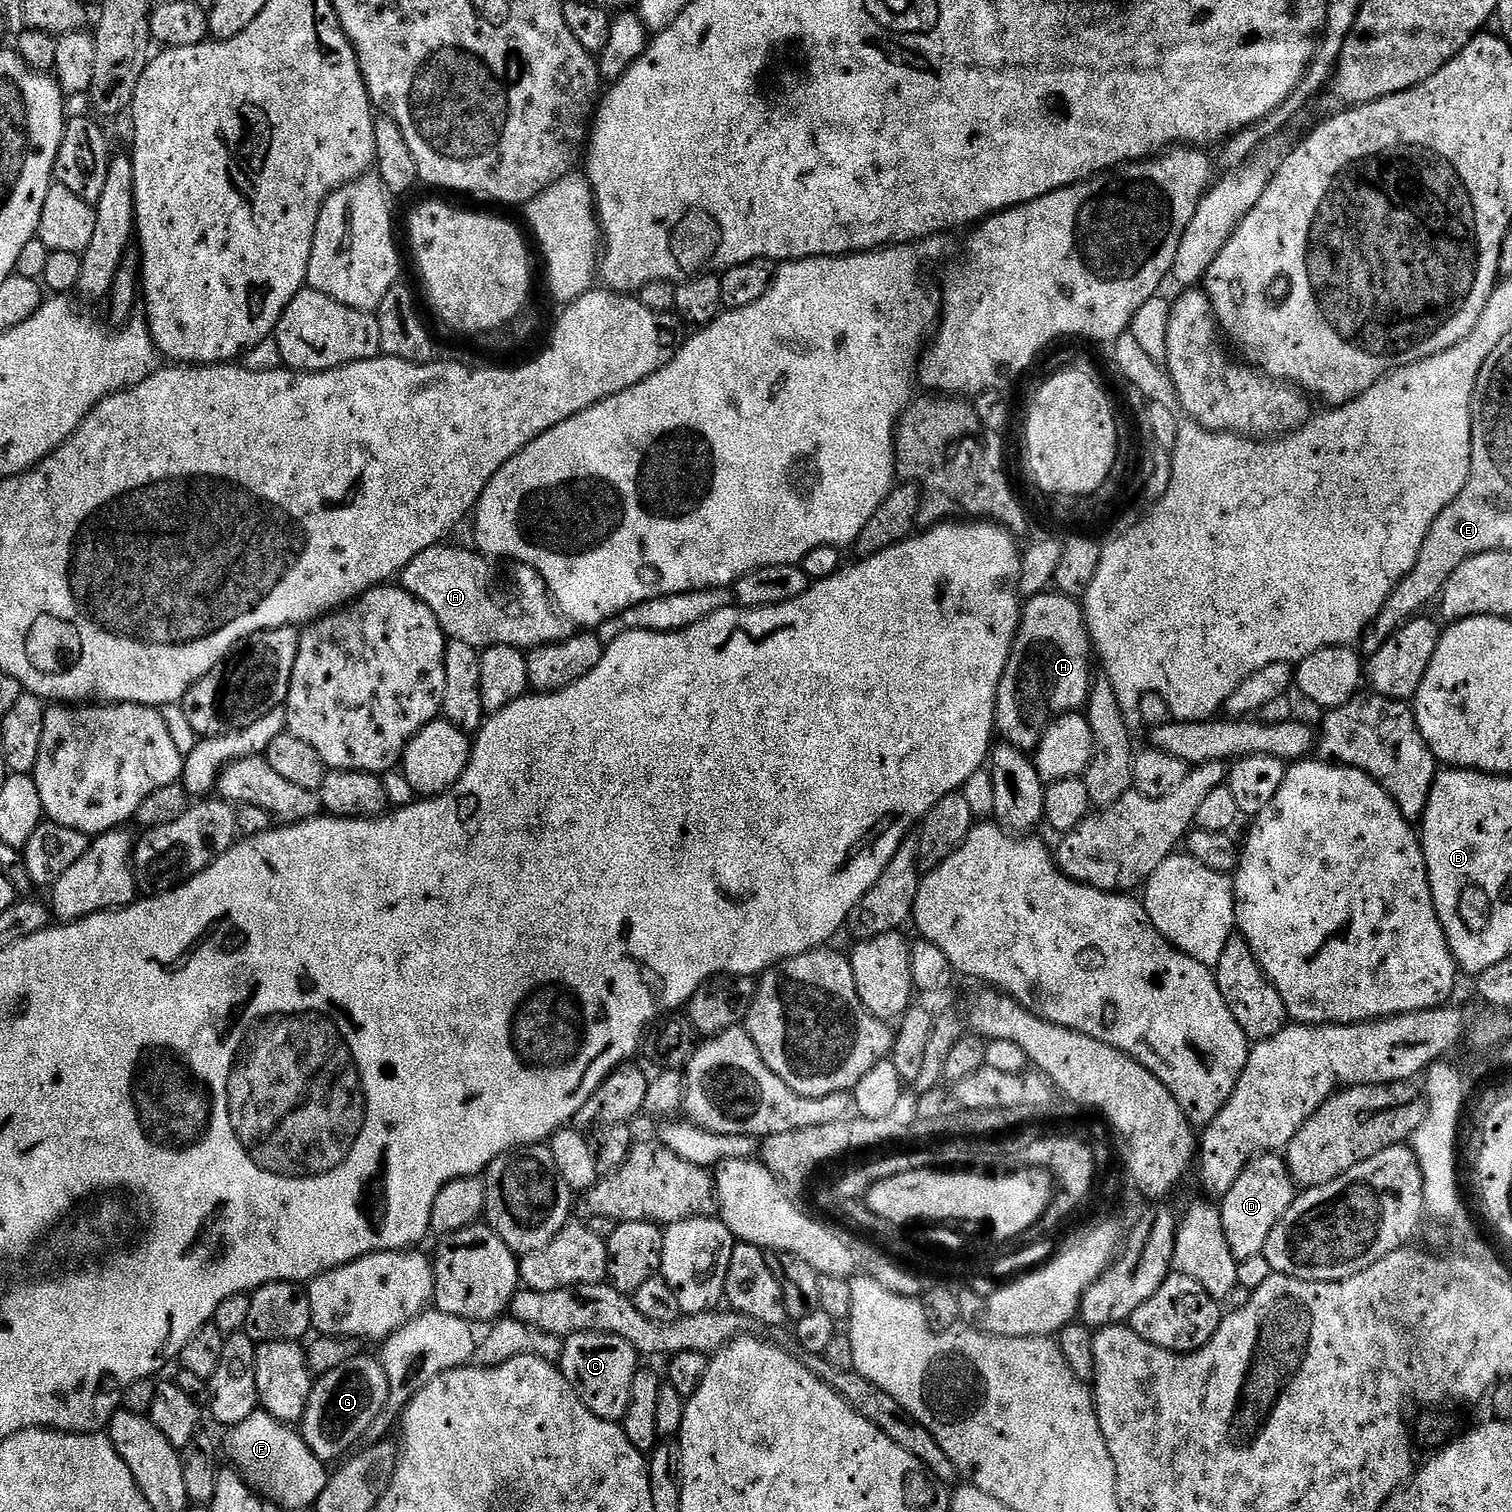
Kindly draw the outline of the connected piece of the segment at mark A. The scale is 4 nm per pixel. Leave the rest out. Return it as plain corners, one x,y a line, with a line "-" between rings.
448,542
435,544
422,550
422,554
409,562
398,577
411,596
434,610
434,618
438,618
448,640
465,642
478,650
494,645
531,650
542,645
560,644
575,635
575,625
555,610
548,585
536,570
512,562
498,580
490,566
491,561
470,550
451,548

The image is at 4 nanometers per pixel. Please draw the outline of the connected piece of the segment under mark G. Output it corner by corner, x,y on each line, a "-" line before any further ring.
367,1354
356,1356
350,1361
343,1362
337,1369
321,1375
312,1385
312,1393
306,1402
304,1419
299,1421
298,1431
303,1436
306,1446
323,1462
336,1460
343,1452
354,1447
358,1440
362,1440
370,1424
378,1418
388,1402
387,1376
383,1372
379,1359
372,1360

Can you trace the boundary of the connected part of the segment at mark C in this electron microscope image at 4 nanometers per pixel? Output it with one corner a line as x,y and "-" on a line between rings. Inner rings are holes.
579,1332
564,1340
564,1348
560,1351
558,1367
561,1374
570,1382
570,1386
578,1394
583,1404
598,1418
613,1422
623,1421
630,1406
630,1390
634,1386
634,1374
638,1371
638,1354
630,1342
605,1332

